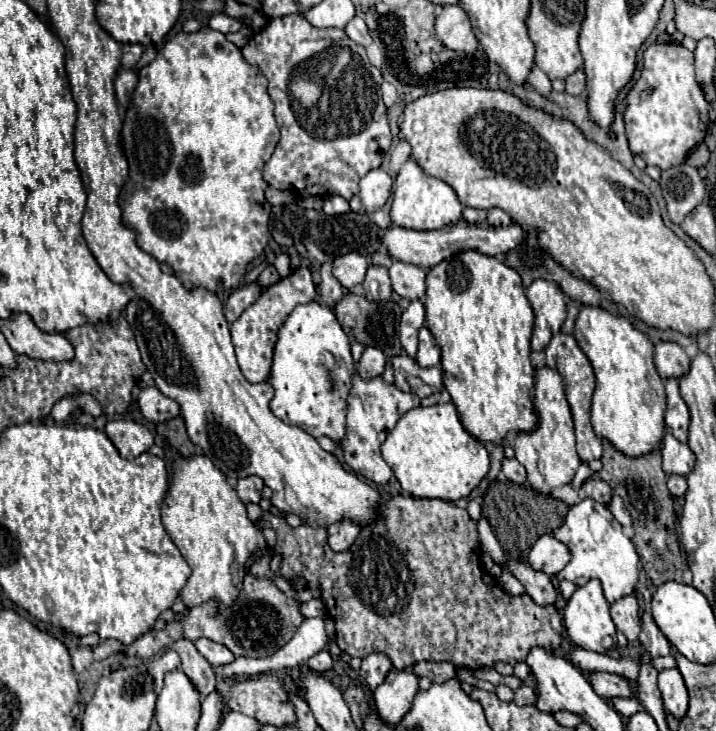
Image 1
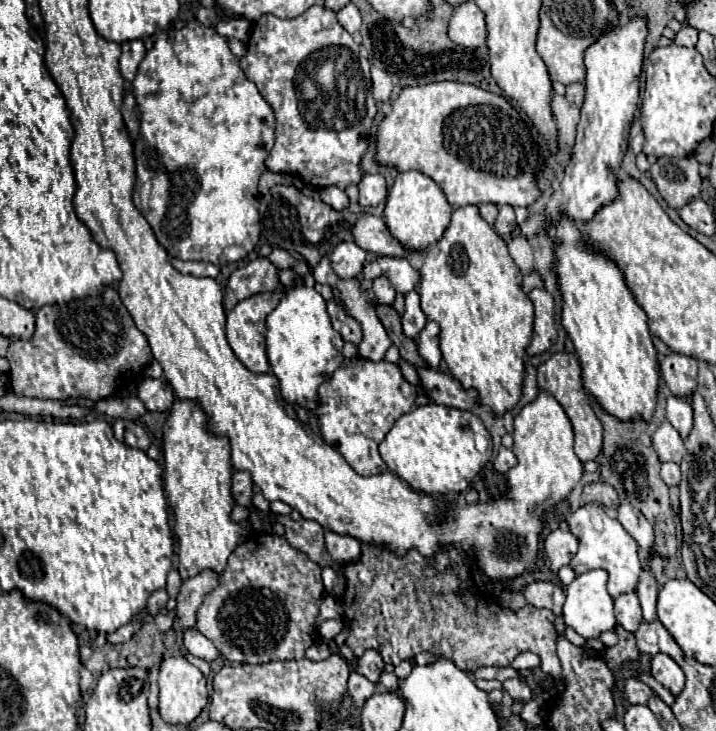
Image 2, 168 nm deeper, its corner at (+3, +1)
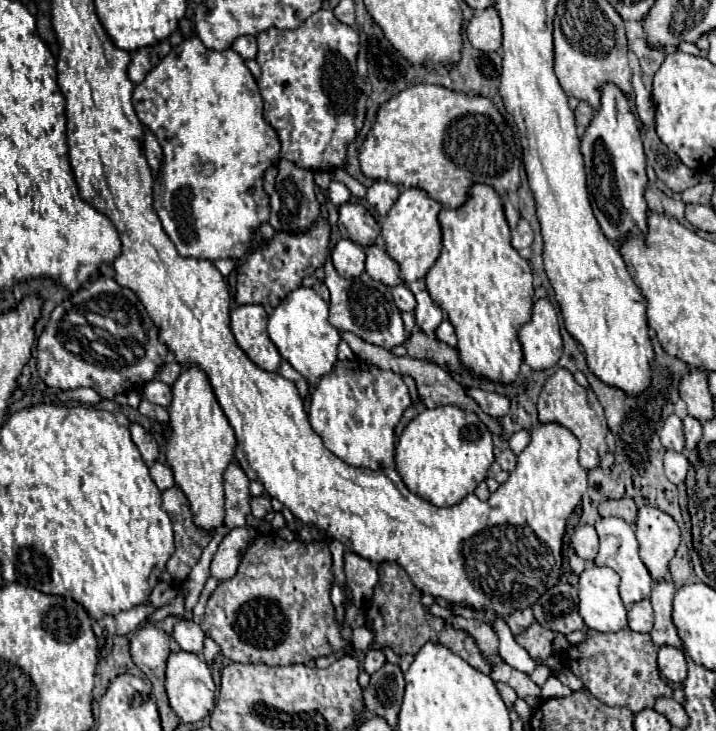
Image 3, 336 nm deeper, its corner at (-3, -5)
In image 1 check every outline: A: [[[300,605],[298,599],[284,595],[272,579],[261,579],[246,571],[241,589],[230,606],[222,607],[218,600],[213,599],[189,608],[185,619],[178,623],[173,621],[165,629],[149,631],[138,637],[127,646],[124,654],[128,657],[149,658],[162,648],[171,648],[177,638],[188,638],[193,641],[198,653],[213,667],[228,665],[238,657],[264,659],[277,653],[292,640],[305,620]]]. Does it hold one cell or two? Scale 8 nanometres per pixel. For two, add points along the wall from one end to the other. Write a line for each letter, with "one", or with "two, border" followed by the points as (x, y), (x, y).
A: two, border (193, 641), (201, 637), (209, 638), (223, 644), (235, 657)

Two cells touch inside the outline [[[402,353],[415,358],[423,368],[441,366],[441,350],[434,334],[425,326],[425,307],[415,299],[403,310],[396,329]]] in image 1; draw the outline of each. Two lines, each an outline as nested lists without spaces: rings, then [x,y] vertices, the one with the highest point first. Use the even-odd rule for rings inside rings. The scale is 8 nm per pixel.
[[[415,299],[403,310],[402,317],[396,329],[400,340],[402,353],[416,358],[419,345],[419,331],[425,326],[425,307],[422,300]]]
[[[422,326],[419,331],[419,345],[415,361],[423,368],[441,366],[441,350],[434,334],[428,330],[428,326]]]

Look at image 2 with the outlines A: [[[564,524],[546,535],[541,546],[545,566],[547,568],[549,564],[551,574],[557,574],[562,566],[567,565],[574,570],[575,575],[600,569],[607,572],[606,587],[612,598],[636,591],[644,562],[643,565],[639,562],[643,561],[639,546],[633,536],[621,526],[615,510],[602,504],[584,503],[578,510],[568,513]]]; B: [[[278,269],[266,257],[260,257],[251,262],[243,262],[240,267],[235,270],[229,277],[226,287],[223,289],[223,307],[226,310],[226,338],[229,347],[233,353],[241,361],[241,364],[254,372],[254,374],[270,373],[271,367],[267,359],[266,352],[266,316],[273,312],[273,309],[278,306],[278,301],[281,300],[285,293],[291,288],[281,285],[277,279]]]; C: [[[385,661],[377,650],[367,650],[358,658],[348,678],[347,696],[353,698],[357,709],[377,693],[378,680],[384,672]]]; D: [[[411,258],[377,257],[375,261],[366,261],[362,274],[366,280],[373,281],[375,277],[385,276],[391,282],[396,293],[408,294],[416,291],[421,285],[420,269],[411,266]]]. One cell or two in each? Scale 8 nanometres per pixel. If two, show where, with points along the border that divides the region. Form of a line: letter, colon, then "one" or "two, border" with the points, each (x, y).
A: two, border (564, 525), (577, 541), (577, 549), (569, 564)
B: two, border (285, 286), (281, 289), (260, 291), (245, 297), (226, 313)
C: two, border (352, 668), (354, 671), (364, 675), (376, 686)
D: one

